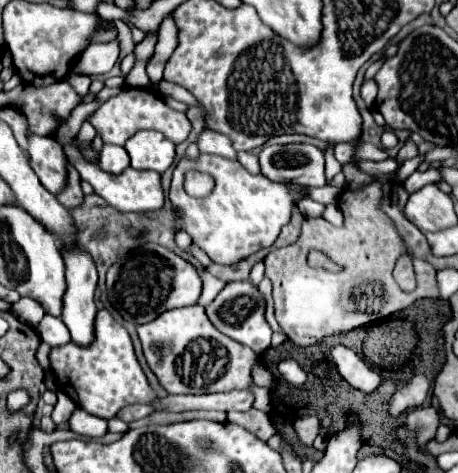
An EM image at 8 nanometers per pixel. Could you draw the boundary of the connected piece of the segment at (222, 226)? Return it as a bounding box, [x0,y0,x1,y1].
[170,154,298,266]

